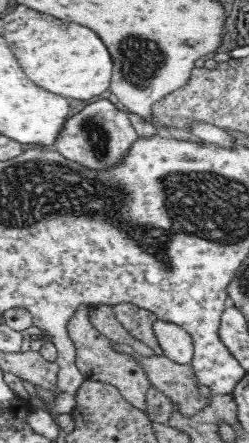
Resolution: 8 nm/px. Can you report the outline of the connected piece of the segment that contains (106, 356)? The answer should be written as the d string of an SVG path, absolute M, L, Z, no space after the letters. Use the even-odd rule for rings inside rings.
M88 303L79 305L73 317L66 323L66 332L75 346L75 365L86 380L96 379L119 388L127 401L144 411L146 391L152 386L148 372L133 354L113 348L115 343L93 326L93 322L90 319L90 312L93 307L95 306L88 305Z

